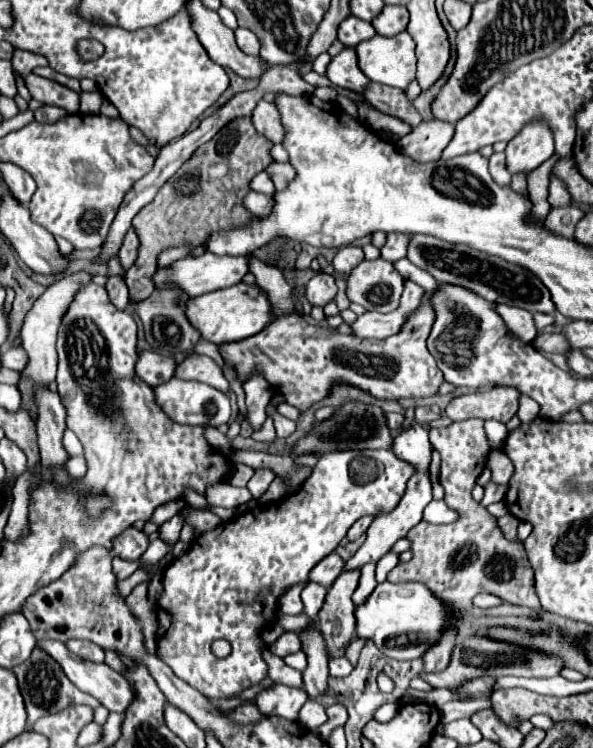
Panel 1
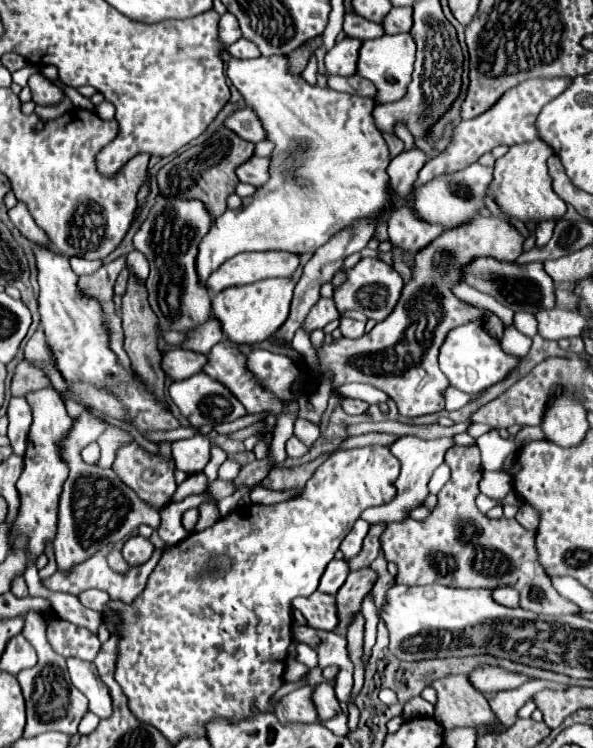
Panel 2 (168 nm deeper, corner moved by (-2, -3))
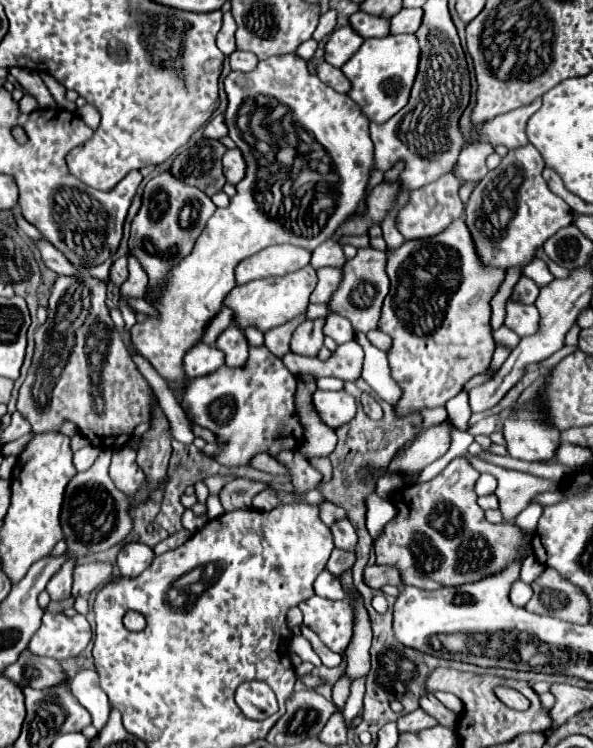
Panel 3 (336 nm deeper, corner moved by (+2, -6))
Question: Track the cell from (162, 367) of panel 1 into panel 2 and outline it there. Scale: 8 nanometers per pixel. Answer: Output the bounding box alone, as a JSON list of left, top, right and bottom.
[161,348,207,380]

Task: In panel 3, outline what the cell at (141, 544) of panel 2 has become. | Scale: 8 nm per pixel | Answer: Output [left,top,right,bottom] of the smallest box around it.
[117,543,155,577]

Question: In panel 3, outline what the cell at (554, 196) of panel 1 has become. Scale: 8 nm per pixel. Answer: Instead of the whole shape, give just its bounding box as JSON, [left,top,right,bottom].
[523,259,555,287]

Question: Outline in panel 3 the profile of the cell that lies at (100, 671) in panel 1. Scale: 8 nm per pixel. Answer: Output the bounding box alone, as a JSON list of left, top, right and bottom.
[71,671,111,731]

